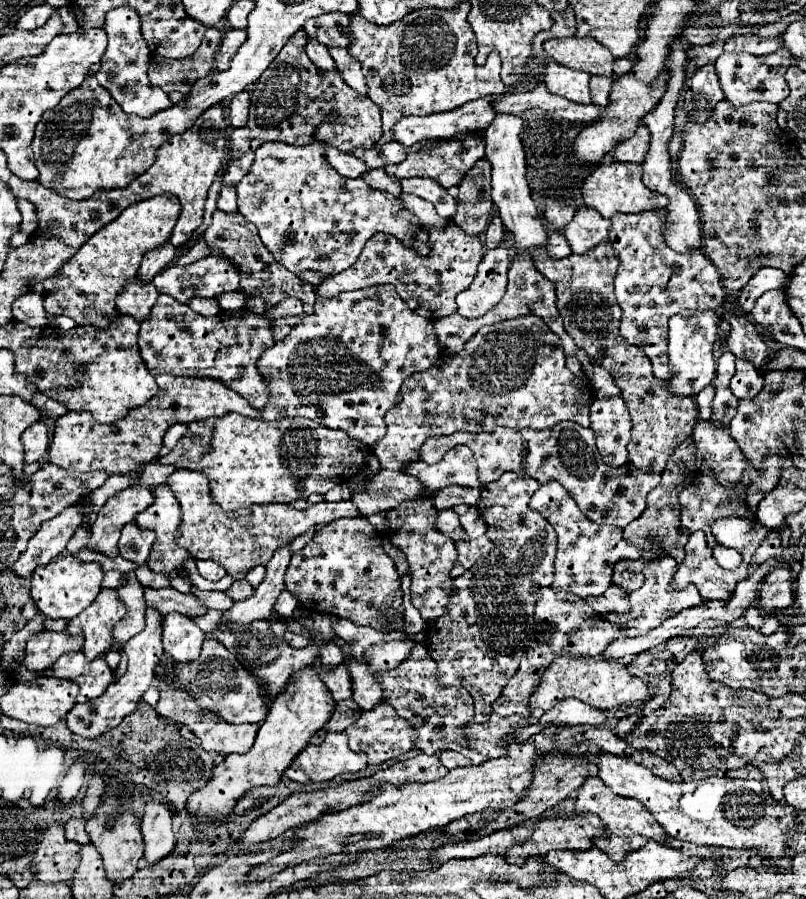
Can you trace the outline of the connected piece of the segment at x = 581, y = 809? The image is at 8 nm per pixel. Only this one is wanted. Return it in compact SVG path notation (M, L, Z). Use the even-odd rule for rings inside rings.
M589 777L579 787L577 797L575 797L575 807L577 807L577 813L593 813L593 809L595 809L595 813L601 817L601 821L609 827L611 837L597 839L595 847L605 851L615 863L621 863L621 859L625 859L627 853L645 847L649 839L653 839L657 843L667 843L667 833L661 829L661 825L655 821L655 817L649 813L649 809L645 805L641 805L635 799L625 799L625 797L609 791L605 787L605 783L601 783L599 777ZM593 791L601 791L601 793L593 793ZM593 803L595 803L595 807L593 807Z

